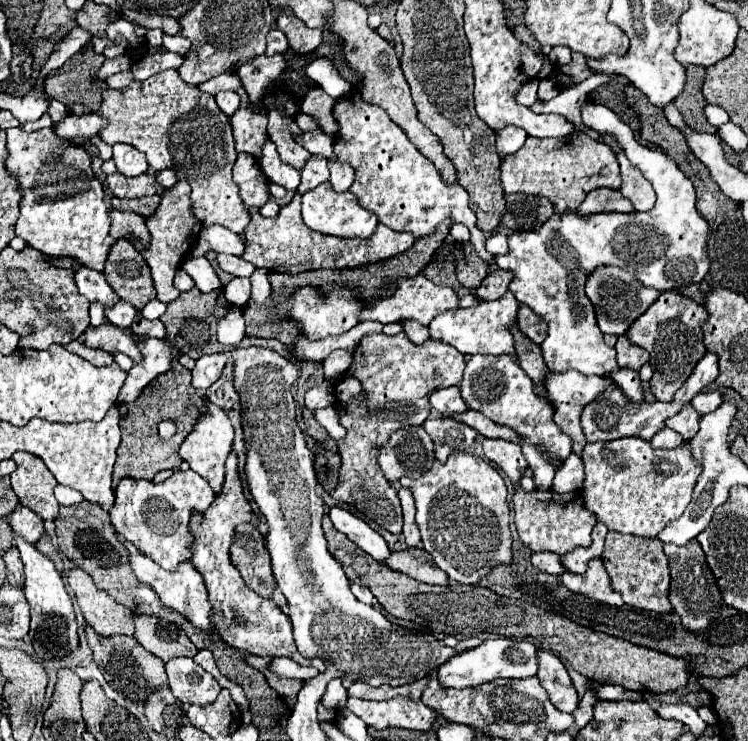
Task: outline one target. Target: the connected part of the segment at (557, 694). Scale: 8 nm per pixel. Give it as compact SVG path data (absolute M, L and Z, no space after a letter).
M538 650L538 674L536 676L542 688L548 692L550 702L558 710L572 714L578 708L578 696L572 686L572 680L556 654L548 650Z

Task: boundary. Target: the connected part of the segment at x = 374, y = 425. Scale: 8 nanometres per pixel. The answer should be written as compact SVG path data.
M368 334L354 350L354 362L348 370L356 376L366 392L364 406L338 408L340 422L348 430L346 438L338 440L338 452L342 456L342 466L338 474L338 484L330 496L338 502L354 506L352 510L368 522L382 526L384 530L398 534L402 530L402 510L396 490L382 476L378 466L378 452L392 432L406 426L420 426L430 416L430 394L440 388L456 386L462 380L466 360L450 344L428 340L422 346L412 344L406 334L386 336Z

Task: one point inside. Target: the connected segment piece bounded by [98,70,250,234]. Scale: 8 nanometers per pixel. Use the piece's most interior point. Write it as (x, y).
(178, 127)

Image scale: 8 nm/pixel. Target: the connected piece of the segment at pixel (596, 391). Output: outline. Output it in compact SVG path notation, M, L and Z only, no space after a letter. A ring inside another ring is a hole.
M568 370L564 374L556 374L556 372L550 372L546 382L544 382L544 388L548 392L548 398L554 406L554 422L558 424L558 428L570 436L574 446L572 446L572 452L580 454L582 448L586 446L586 438L583 433L580 417L582 414L582 408L586 404L590 404L596 396L600 396L606 388L614 388L616 384L612 382L612 378L602 378L602 376L584 376L580 372L574 372L574 370Z

